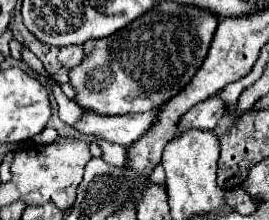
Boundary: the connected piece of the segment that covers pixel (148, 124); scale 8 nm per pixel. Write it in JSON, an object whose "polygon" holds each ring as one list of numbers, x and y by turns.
{"polygon":[[160,106,142,114,124,114,124,116,98,116,86,110,84,118,76,124,76,128,86,136,102,136,108,142,130,146,140,140,158,120]]}

